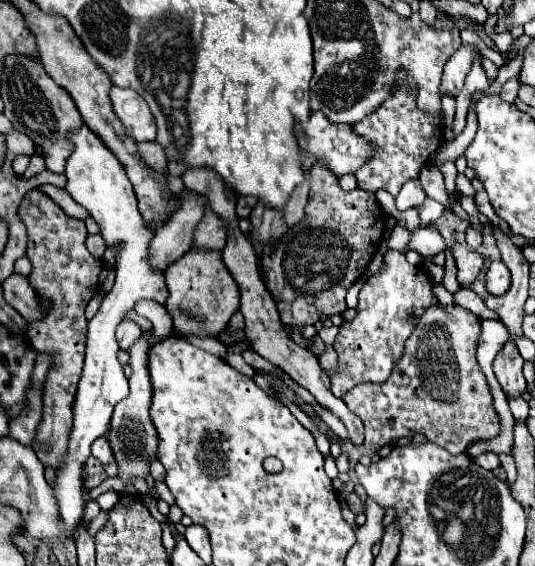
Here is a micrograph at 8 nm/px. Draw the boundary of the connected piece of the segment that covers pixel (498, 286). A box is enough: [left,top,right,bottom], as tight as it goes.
[486,261,510,295]

